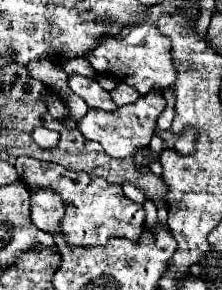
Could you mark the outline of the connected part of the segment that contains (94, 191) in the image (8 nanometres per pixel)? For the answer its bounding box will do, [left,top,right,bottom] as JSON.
[16,155,144,245]

